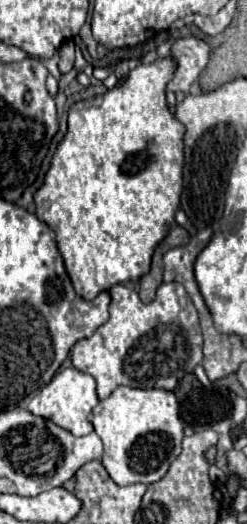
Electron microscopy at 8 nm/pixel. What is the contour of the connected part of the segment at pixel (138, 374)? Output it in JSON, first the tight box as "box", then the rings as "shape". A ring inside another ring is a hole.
{"box":[71,282,203,400],"shape":[[[177,282],[161,284],[161,286],[159,286],[159,290],[157,290],[157,298],[155,298],[153,302],[149,302],[149,304],[143,304],[143,302],[139,300],[137,292],[135,292],[135,290],[125,288],[123,284],[113,286],[113,288],[109,290],[109,296],[111,296],[111,304],[109,304],[109,312],[111,312],[111,316],[109,316],[109,320],[107,320],[105,324],[101,324],[101,326],[93,332],[93,336],[89,336],[89,338],[85,338],[85,340],[79,340],[79,342],[73,346],[73,350],[71,350],[73,366],[75,366],[77,370],[81,370],[81,372],[91,374],[91,376],[97,380],[97,396],[99,396],[101,400],[103,400],[103,398],[107,398],[107,396],[109,396],[117,386],[131,386],[131,388],[163,388],[163,390],[173,392],[173,388],[177,386],[177,382],[179,382],[185,374],[193,372],[193,370],[195,370],[195,366],[197,366],[197,364],[201,364],[201,358],[203,358],[203,356],[201,356],[203,336],[201,336],[201,342],[199,342],[199,320],[197,320],[197,312],[195,312],[195,306],[191,304],[191,298],[189,298],[189,296],[187,296],[187,292],[185,292],[185,288],[183,288],[181,284],[177,284]]]}

